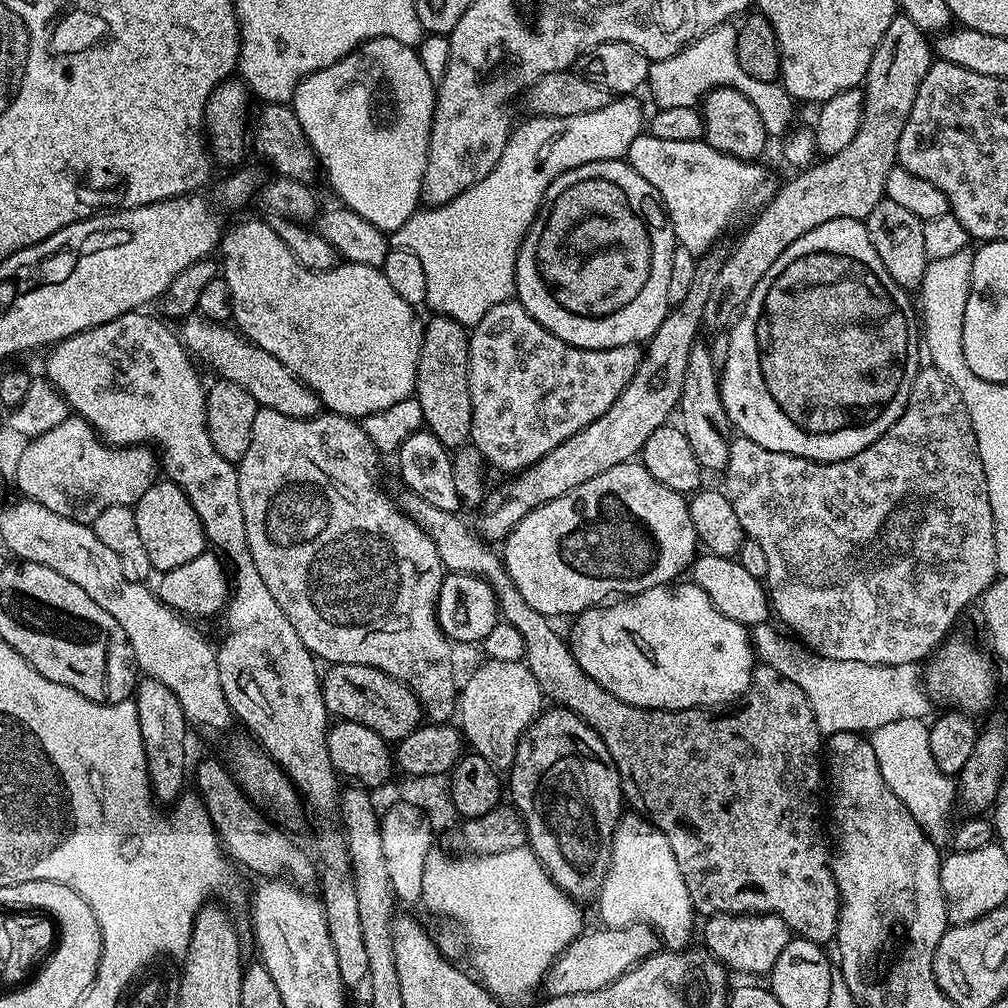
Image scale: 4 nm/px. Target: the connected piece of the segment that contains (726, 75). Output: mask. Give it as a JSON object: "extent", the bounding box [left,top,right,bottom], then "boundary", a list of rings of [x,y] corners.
{"extent":[646,23,798,137],"boundary":[[[731,23],[719,24],[717,28],[702,34],[702,38],[693,40],[670,58],[649,63],[646,92],[652,95],[657,109],[674,106],[696,108],[705,94],[715,88],[733,88],[750,98],[750,102],[754,102],[754,107],[758,109],[762,126],[766,126],[769,137],[783,137],[793,127],[792,116],[794,120],[798,108],[784,85],[775,80],[758,82],[758,78],[750,78],[750,74],[746,74],[746,70],[738,66],[736,28]]]}

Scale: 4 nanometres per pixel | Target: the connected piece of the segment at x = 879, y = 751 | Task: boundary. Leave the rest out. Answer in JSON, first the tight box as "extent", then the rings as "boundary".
{"extent":[871,718,958,846],"boundary":[[[902,718],[898,722],[890,722],[888,728],[879,728],[871,733],[874,746],[874,758],[878,758],[878,766],[882,770],[882,778],[886,778],[886,786],[898,794],[902,806],[914,814],[920,823],[920,829],[928,833],[932,843],[940,846],[949,839],[950,832],[944,823],[952,812],[952,803],[958,800],[958,788],[953,777],[947,776],[934,763],[934,754],[930,754],[930,738],[928,724],[924,720]]]}

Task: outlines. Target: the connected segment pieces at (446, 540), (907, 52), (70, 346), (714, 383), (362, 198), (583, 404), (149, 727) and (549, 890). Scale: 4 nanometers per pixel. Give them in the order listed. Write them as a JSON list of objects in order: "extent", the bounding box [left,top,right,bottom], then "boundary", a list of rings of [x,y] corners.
[{"extent":[398,490,840,946],"boundary":[[[404,490],[401,493],[401,496],[398,496],[401,510],[435,542],[445,569],[448,572],[465,572],[471,576],[480,576],[496,591],[496,599],[500,601],[500,615],[503,623],[514,626],[514,630],[518,630],[518,634],[522,634],[522,642],[524,643],[523,663],[527,664],[529,670],[534,674],[541,693],[547,699],[549,696],[552,699],[549,701],[553,705],[568,708],[574,714],[578,714],[578,718],[585,720],[599,734],[602,742],[606,742],[606,750],[610,750],[610,758],[620,775],[620,783],[625,797],[632,798],[632,795],[636,792],[641,806],[644,807],[642,809],[643,815],[652,821],[654,827],[662,830],[662,834],[666,834],[666,838],[670,841],[670,850],[674,850],[674,858],[678,858],[678,870],[682,870],[686,890],[690,890],[693,909],[699,915],[701,912],[701,917],[704,918],[717,916],[720,912],[774,914],[778,918],[782,918],[782,922],[786,922],[786,926],[797,937],[812,940],[815,944],[821,946],[827,945],[827,940],[829,943],[836,935],[836,923],[840,917],[840,895],[838,894],[838,886],[834,882],[834,874],[830,863],[830,844],[829,841],[828,844],[824,841],[824,832],[826,836],[826,808],[825,805],[824,808],[820,805],[820,788],[822,792],[822,733],[818,725],[816,725],[810,702],[806,698],[806,694],[802,694],[800,687],[794,682],[790,682],[790,678],[778,674],[778,670],[774,670],[768,664],[760,664],[752,670],[752,687],[740,697],[738,702],[725,707],[723,710],[705,706],[703,708],[683,708],[672,712],[669,708],[639,708],[633,704],[622,702],[618,698],[614,698],[614,694],[610,694],[610,690],[598,686],[598,682],[594,682],[594,678],[590,678],[590,674],[586,674],[582,670],[582,666],[578,666],[569,641],[565,637],[563,640],[552,629],[553,621],[538,610],[530,607],[526,602],[526,598],[522,598],[522,594],[518,594],[518,586],[514,586],[514,582],[504,565],[501,553],[497,549],[495,552],[492,549],[495,547],[491,543],[480,539],[473,529],[472,533],[459,520],[461,517],[457,513],[450,510],[438,510],[438,506],[430,506],[430,502],[426,502],[424,498],[418,498],[418,494],[413,492]]]},{"extent":[703,15,934,331],"boundary":[[[896,15],[886,34],[882,34],[882,42],[878,42],[874,58],[870,58],[870,70],[864,76],[864,113],[854,142],[777,187],[774,198],[759,211],[760,217],[745,230],[732,253],[724,256],[724,265],[718,270],[714,290],[710,290],[710,299],[706,301],[703,327],[707,331],[727,329],[735,321],[754,286],[762,282],[762,274],[802,234],[822,226],[822,222],[834,222],[834,218],[867,221],[870,210],[885,199],[886,178],[898,164],[898,138],[906,130],[914,98],[918,98],[918,86],[922,86],[922,78],[926,78],[933,61],[934,48],[926,33],[914,26],[910,18]]]},{"extent":[43,310,342,817],"boundary":[[[144,310],[127,312],[102,326],[94,326],[59,340],[57,344],[51,345],[47,353],[49,356],[44,364],[43,375],[67,400],[69,409],[84,420],[104,444],[126,448],[148,446],[153,443],[151,440],[156,440],[158,464],[163,475],[165,472],[168,475],[165,477],[184,491],[190,506],[194,506],[194,514],[198,514],[202,522],[205,541],[223,553],[230,565],[230,595],[222,612],[224,637],[216,648],[218,678],[222,678],[222,694],[228,707],[233,717],[237,721],[240,719],[249,728],[247,731],[254,737],[255,743],[291,778],[303,803],[309,809],[312,807],[320,816],[335,817],[340,806],[342,784],[339,784],[341,781],[336,768],[330,762],[330,713],[324,701],[321,673],[316,673],[318,661],[306,650],[302,638],[298,638],[294,626],[290,626],[290,618],[282,614],[282,606],[274,602],[274,594],[266,590],[266,582],[262,582],[262,574],[258,574],[254,566],[254,558],[246,542],[242,502],[238,498],[237,465],[222,458],[222,454],[214,450],[214,442],[210,442],[204,401],[205,381],[200,381],[196,373],[197,365],[179,335],[173,329],[171,332],[163,319],[155,320],[146,313]]]},{"extent":[678,342,730,474],"boundary":[[[698,342],[690,350],[690,362],[686,362],[686,378],[682,382],[680,403],[678,405],[679,427],[683,428],[690,447],[698,458],[701,469],[708,468],[716,474],[723,473],[730,458],[730,425],[724,403],[720,397],[720,377],[718,360],[712,357],[710,349],[704,342]]]},{"extent":[290,36,436,234],"boundary":[[[379,36],[359,44],[333,65],[310,74],[292,95],[290,107],[316,152],[322,176],[340,199],[337,201],[385,234],[396,232],[421,207],[420,191],[426,174],[436,87],[433,76],[426,74],[416,48]]]},{"extent":[470,298,642,473],"boundary":[[[513,298],[486,310],[482,322],[471,329],[470,402],[472,438],[470,444],[484,455],[494,469],[521,473],[554,446],[578,434],[590,422],[602,418],[626,390],[638,370],[642,348],[627,344],[606,350],[590,350],[562,342],[546,326],[534,322]]]},{"extent":[134,679,189,806],"boundary":[[[141,679],[134,689],[134,703],[138,714],[138,730],[142,734],[142,750],[146,754],[146,770],[148,781],[152,784],[152,794],[157,801],[160,800],[167,806],[175,805],[180,799],[184,788],[184,771],[188,768],[188,748],[184,743],[188,740],[189,725],[184,718],[178,698],[170,690],[170,686],[162,686],[157,680]]]},{"extent":[422,846,586,1004],"boundary":[[[525,846],[523,848],[515,848],[514,850],[502,850],[500,854],[486,854],[485,856],[478,856],[475,854],[463,854],[464,856],[443,856],[439,850],[429,852],[426,858],[426,866],[422,874],[422,904],[423,907],[428,907],[430,911],[437,912],[440,916],[452,916],[452,920],[457,929],[462,933],[463,943],[466,945],[466,956],[472,959],[471,971],[478,977],[479,983],[483,984],[497,1000],[516,1004],[519,1000],[524,1000],[531,994],[535,988],[539,989],[544,983],[544,977],[548,975],[548,967],[552,965],[557,956],[562,950],[566,950],[566,946],[570,946],[570,942],[574,942],[579,938],[580,933],[585,931],[586,924],[584,924],[584,916],[580,913],[581,905],[572,897],[567,896],[548,877],[548,872],[540,864],[540,860],[532,849]]]}]

